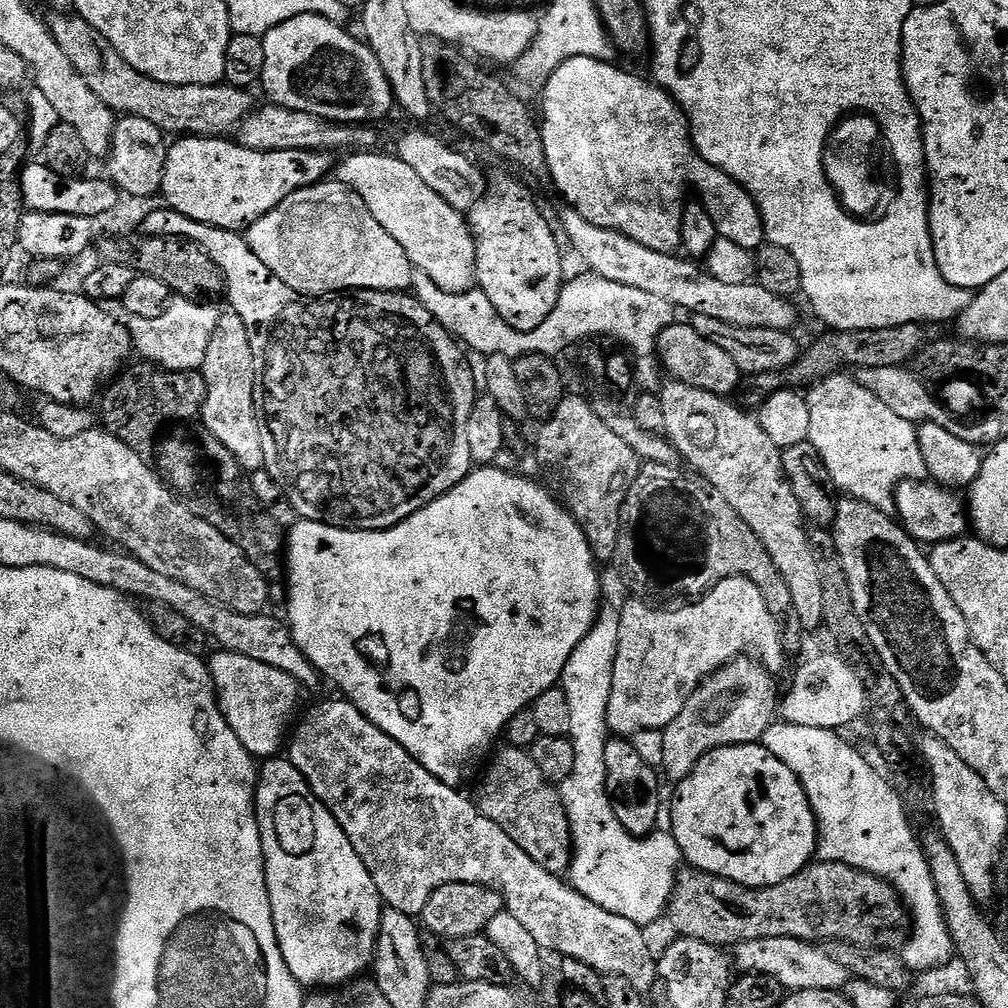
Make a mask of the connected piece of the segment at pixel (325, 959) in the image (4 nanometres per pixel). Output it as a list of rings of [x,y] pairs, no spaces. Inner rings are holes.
[[[291,760],[263,761],[258,772],[256,810],[274,930],[290,974],[308,990],[331,990],[355,981],[359,972],[373,967],[380,937],[382,901],[374,878],[370,878],[370,870],[366,870],[358,850],[354,850],[332,811],[312,793],[312,787]]]

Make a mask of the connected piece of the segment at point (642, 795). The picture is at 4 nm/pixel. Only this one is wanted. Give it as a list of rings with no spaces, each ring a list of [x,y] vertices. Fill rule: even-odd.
[[[612,738],[606,746],[606,782],[612,809],[622,826],[632,836],[641,838],[657,831],[660,820],[660,780],[662,776],[634,750],[631,739]]]

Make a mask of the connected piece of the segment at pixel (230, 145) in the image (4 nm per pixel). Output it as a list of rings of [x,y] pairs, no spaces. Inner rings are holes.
[[[199,136],[180,138],[175,143],[168,149],[168,161],[160,187],[162,197],[164,196],[163,203],[173,212],[182,214],[186,218],[194,218],[203,224],[213,224],[215,228],[247,229],[249,224],[258,222],[258,218],[270,214],[274,206],[281,204],[287,196],[294,194],[299,188],[309,188],[311,184],[321,183],[334,168],[333,157],[327,152],[306,150],[259,152],[246,149],[240,143],[228,138]]]

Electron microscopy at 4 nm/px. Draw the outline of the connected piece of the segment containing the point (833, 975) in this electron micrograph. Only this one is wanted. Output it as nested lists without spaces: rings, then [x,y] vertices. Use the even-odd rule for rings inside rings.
[[[766,938],[765,940],[748,940],[744,944],[735,945],[734,964],[741,973],[757,972],[770,978],[778,978],[785,990],[830,990],[843,989],[850,975],[823,947],[807,940],[794,938]]]

